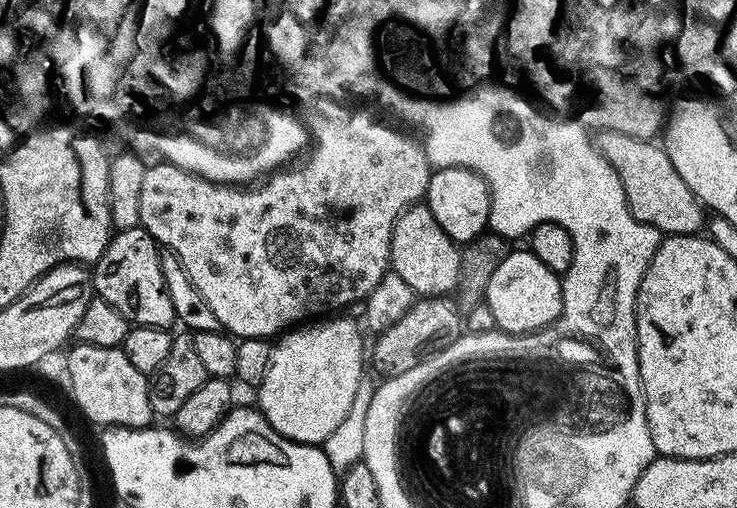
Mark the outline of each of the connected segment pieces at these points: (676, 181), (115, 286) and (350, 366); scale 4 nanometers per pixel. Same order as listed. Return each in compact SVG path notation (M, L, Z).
M599 131L595 147L619 174L624 196L632 217L646 225L654 225L665 235L697 235L704 218L703 207L679 176L663 147L657 143L638 140L616 131Z
M137 226L117 231L109 239L102 258L98 258L91 269L92 286L99 299L110 302L110 306L117 308L133 325L149 324L152 328L171 329L177 318L169 281L164 281L159 251L156 241L144 228Z
M328 318L325 324L316 324L313 328L300 326L289 331L279 341L281 344L277 343L273 347L266 378L262 378L258 389L258 395L260 395L258 408L267 418L270 427L278 434L285 436L287 440L297 440L299 444L320 446L323 445L324 440L334 434L334 430L337 430L342 420L350 414L351 402L357 393L358 382L366 376L365 333L361 325L359 323L356 325L352 320L332 319L336 318Z

